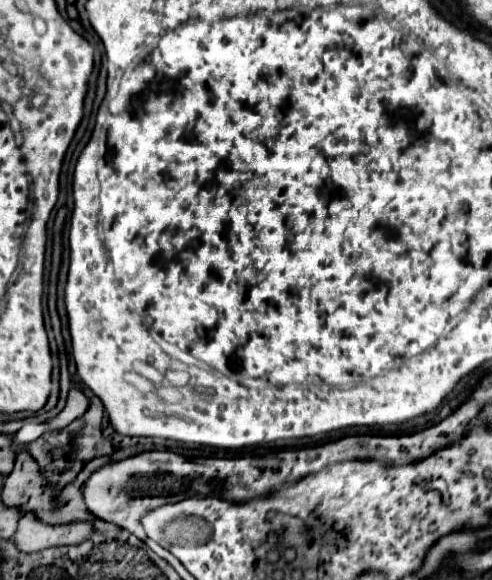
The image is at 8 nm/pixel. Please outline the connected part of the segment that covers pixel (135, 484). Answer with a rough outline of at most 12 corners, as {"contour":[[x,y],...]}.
{"contour":[[142,452],[98,468],[88,510],[142,542],[142,516],[212,492],[246,502],[276,486],[264,458]]}

